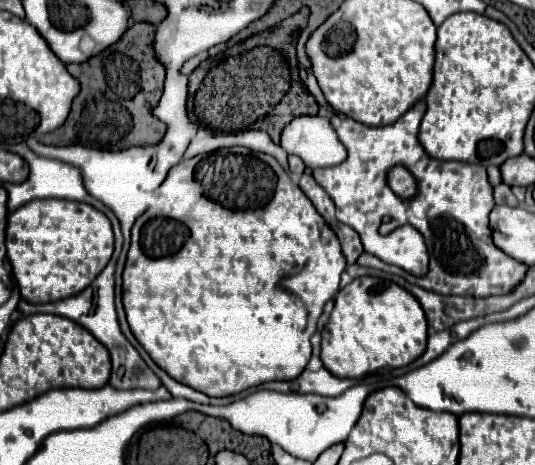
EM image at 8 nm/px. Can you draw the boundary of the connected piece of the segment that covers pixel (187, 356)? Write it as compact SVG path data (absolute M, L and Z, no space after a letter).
M235 146L205 156L195 156L173 166L165 182L161 184L157 212L159 214L143 214L135 220L131 230L131 248L123 270L123 306L129 328L139 344L169 376L173 376L173 380L197 388L207 396L239 394L269 380L295 380L305 370L311 358L309 340L317 330L317 320L323 314L323 306L337 294L339 276L347 268L345 256L341 256L341 246L337 244L337 236L333 236L333 230L313 208L311 200L301 192L297 184L291 182L287 172L277 164L273 156Z

